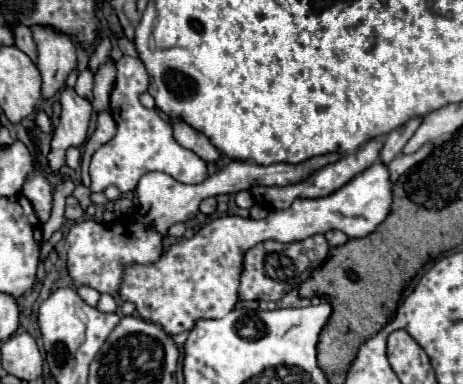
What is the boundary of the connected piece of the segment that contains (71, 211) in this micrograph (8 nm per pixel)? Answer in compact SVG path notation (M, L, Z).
M68 197L68 199L66 199L66 211L64 211L64 217L70 219L70 221L78 221L82 215L84 215L84 211L80 209L78 201L74 199L74 197Z

